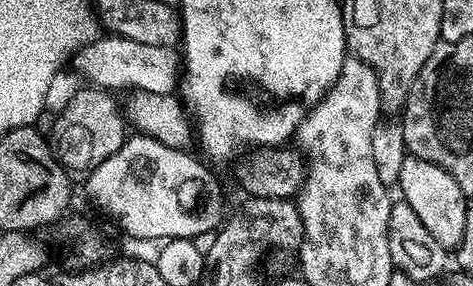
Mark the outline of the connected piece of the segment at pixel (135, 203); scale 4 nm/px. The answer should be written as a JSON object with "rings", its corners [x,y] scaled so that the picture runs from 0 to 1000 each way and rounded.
{"rings":[[[283,469],[266,483],[262,503],[256,507],[252,528],[243,542],[235,542],[226,559],[220,559],[209,584],[195,594],[184,633],[184,668],[195,703],[218,738],[226,755],[235,759],[273,825],[285,836],[336,836],[334,843],[366,839],[366,832],[423,832],[438,811],[444,818],[467,776],[471,755],[471,696],[467,689],[467,661],[455,633],[448,605],[425,570],[421,570],[402,531],[374,517],[353,514],[351,503],[336,500],[328,479],[315,479],[307,469]]]}

